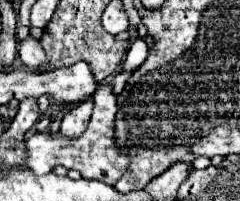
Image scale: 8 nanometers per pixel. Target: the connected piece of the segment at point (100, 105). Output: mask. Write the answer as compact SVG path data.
M100 84L96 90L96 106L92 112L92 118L88 122L88 128L84 134L76 138L66 138L62 132L50 134L50 132L36 132L32 138L28 138L28 168L32 168L34 174L42 176L48 174L56 164L62 164L68 170L78 170L82 178L100 180L104 184L116 184L124 172L130 166L130 156L126 156L120 146L116 144L114 136L114 118L116 118L116 96L112 94L110 84Z

